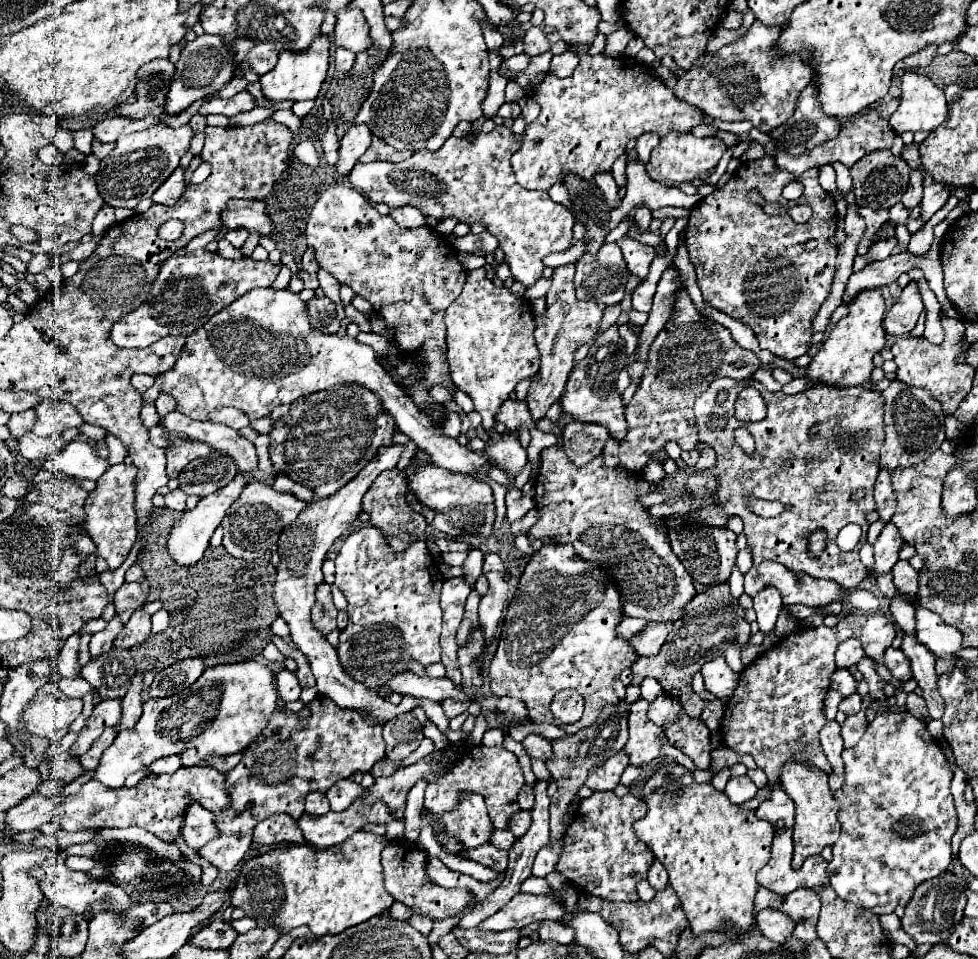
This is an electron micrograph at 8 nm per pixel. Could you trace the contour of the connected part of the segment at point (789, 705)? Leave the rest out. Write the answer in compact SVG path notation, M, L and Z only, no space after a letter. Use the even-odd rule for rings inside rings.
M852 613L834 627L820 625L814 629L798 629L778 647L756 657L756 661L740 673L740 683L726 705L726 717L722 721L724 743L734 751L752 755L766 773L768 783L778 783L782 765L788 761L808 763L830 773L818 733L826 725L824 695L830 685L830 675L834 673L834 651L850 637L860 639L866 655L882 665L884 651L896 637L896 627L890 617L878 613Z

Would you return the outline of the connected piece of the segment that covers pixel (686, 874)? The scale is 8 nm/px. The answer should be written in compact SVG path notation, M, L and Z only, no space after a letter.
M676 763L662 765L648 779L644 785L644 801L648 803L648 815L636 821L634 829L670 873L670 887L680 897L692 933L700 935L706 931L724 931L726 923L732 923L736 933L752 927L754 897L758 891L756 873L770 861L774 827L768 821L758 819L752 811L744 811L740 805L730 803L724 793L716 791L710 783L696 783L692 773Z

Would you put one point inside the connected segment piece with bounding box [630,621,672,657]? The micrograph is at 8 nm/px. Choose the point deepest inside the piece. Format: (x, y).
(649, 643)

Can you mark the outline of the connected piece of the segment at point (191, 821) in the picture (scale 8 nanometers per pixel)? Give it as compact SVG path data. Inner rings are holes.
M190 805L188 817L184 817L182 839L198 851L200 847L204 847L208 841L216 839L218 835L220 835L220 831L214 825L214 813L206 811L200 805Z

